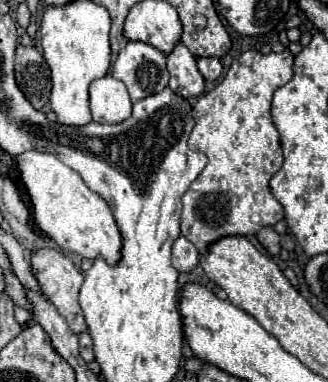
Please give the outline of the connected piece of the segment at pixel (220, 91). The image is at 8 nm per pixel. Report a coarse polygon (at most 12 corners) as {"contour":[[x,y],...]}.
{"contour":[[247,50],[193,106],[207,166],[183,194],[199,254],[283,220],[273,92],[293,54]]}

